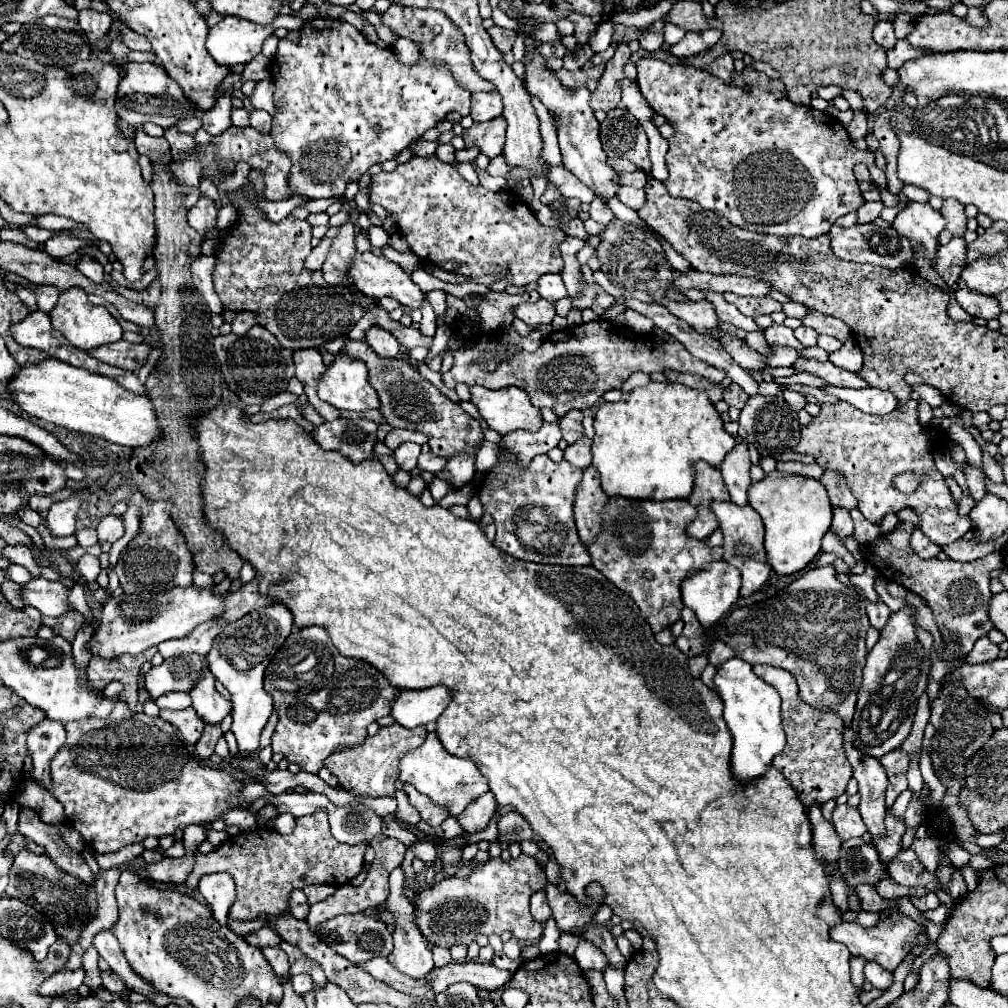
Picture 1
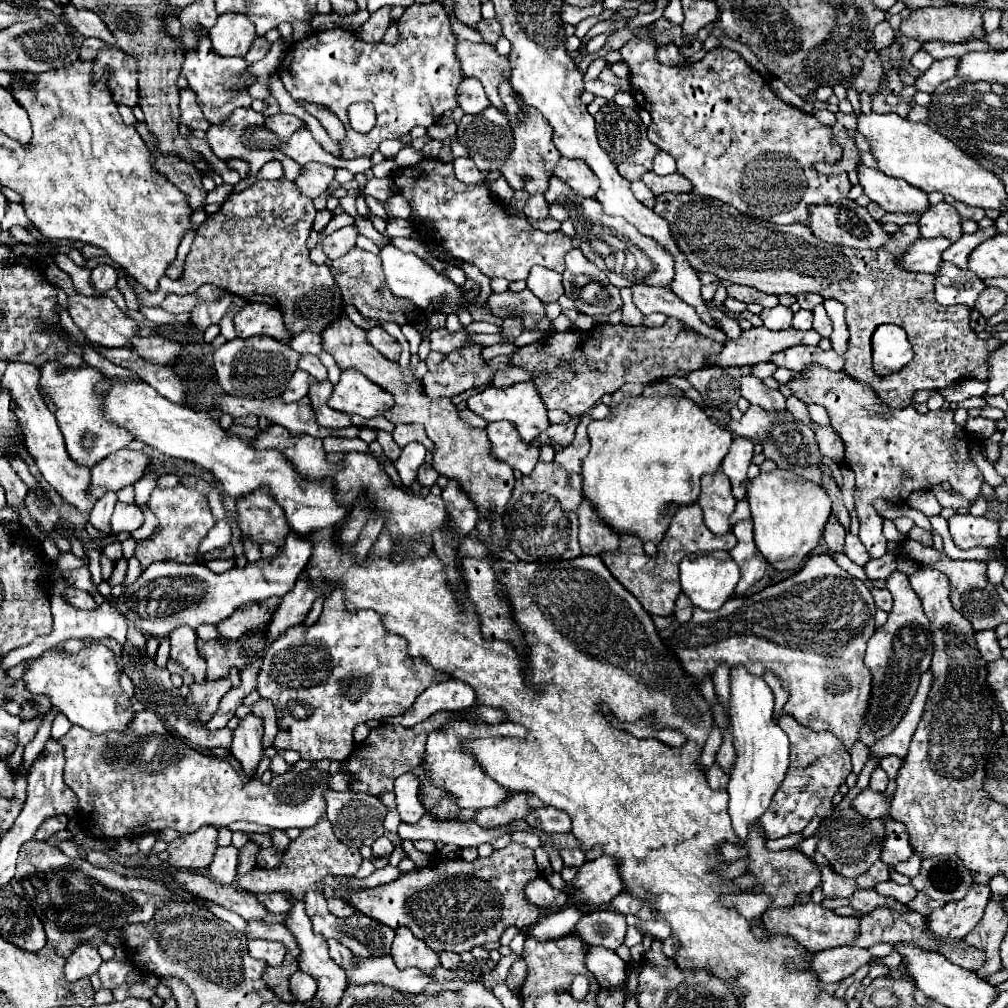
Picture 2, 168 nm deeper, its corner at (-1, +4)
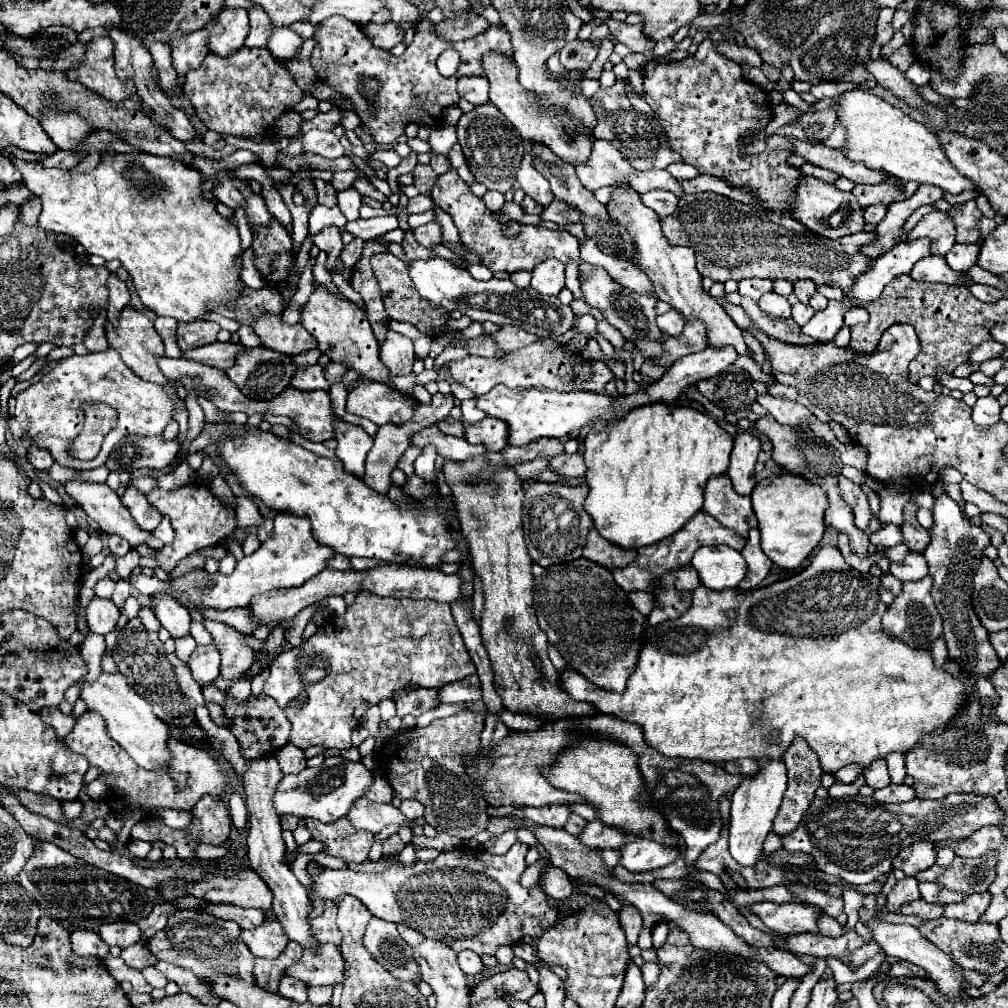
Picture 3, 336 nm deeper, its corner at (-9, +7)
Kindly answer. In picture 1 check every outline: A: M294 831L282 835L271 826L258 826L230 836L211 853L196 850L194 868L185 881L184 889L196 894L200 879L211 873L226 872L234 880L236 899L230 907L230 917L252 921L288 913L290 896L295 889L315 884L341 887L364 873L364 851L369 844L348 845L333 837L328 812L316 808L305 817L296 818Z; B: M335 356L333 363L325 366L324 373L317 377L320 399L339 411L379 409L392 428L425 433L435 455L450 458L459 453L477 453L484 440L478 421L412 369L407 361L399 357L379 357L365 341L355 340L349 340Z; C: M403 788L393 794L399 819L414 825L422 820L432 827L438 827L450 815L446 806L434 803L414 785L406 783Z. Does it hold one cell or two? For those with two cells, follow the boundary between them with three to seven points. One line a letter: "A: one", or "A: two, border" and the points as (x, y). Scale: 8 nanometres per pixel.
A: one
B: two, border (340, 352), (355, 357), (365, 364), (367, 380), (375, 390), (379, 408)
C: two, border (403, 790), (409, 802), (418, 811), (421, 819)

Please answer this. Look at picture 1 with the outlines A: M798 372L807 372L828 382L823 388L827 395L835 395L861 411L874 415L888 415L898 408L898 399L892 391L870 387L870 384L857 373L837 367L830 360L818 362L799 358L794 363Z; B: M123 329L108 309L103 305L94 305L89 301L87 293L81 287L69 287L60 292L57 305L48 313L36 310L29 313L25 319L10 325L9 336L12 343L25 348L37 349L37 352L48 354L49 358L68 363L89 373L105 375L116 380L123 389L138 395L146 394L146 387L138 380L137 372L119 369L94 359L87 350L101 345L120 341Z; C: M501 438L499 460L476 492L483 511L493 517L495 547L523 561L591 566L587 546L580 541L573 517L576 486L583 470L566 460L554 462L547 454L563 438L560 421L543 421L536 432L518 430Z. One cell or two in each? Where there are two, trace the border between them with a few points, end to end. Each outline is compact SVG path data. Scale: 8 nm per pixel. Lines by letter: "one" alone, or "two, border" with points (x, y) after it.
A: two, border (828, 385), (851, 388), (869, 387)
B: two, border (48, 313), (51, 326), (56, 331), (70, 344), (86, 350)
C: two, border (501, 451), (503, 449), (511, 451), (522, 463), (527, 463), (536, 454), (546, 454)

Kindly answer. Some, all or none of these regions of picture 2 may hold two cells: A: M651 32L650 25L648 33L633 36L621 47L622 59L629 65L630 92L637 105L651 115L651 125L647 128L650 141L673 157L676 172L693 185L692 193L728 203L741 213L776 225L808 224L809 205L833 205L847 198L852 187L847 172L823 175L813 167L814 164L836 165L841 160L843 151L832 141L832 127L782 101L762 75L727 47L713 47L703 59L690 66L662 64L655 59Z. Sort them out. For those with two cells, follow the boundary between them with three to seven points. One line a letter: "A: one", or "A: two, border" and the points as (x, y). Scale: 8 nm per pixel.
A: one

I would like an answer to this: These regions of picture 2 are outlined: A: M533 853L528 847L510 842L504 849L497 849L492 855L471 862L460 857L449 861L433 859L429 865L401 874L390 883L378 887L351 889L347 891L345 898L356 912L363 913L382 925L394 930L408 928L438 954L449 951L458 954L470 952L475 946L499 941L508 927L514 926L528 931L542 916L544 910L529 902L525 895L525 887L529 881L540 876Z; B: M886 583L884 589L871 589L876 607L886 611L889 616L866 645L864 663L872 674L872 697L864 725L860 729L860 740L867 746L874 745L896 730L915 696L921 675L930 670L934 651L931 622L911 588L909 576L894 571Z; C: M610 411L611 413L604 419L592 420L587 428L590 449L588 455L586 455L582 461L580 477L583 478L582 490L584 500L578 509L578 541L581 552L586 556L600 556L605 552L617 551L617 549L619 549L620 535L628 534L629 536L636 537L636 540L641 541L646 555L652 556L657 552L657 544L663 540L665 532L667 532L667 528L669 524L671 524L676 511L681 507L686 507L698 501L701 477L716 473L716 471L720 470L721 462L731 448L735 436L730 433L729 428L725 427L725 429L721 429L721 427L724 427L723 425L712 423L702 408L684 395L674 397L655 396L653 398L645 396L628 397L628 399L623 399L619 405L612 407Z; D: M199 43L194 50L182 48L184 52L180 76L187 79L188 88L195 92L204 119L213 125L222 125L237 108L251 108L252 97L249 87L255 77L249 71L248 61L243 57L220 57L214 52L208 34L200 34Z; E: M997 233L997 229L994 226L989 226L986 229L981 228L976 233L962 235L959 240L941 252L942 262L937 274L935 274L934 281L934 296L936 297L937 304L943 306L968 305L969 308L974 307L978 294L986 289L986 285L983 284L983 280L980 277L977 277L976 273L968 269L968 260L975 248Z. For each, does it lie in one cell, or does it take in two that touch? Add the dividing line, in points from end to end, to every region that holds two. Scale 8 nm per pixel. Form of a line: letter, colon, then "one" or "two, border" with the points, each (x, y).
A: one
B: two, border (886, 587), (892, 601), (889, 613)
C: two, border (584, 500), (586, 499), (589, 502), (598, 518), (619, 536)
D: one
E: two, border (942, 261), (946, 260), (959, 268), (967, 268)

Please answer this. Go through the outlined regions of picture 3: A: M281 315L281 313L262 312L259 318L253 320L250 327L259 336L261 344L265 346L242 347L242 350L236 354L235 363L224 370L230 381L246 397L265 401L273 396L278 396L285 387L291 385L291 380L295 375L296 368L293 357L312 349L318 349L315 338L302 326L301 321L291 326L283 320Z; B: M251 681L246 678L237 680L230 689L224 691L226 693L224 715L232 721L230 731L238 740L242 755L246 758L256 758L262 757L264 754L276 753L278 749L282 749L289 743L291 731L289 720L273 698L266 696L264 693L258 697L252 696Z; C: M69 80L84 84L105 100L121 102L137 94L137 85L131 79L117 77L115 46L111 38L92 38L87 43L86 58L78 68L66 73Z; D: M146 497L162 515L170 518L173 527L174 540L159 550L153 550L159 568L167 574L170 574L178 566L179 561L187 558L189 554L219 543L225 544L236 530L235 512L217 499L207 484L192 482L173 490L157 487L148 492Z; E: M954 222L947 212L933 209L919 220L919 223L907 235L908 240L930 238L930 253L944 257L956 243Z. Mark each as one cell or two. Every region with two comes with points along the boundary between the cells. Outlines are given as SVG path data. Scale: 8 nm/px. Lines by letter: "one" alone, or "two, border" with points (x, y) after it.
A: two, border (265, 346), (279, 351), (293, 356)
B: two, border (226, 695), (237, 703), (242, 704), (251, 695)
C: one
D: one
E: one

